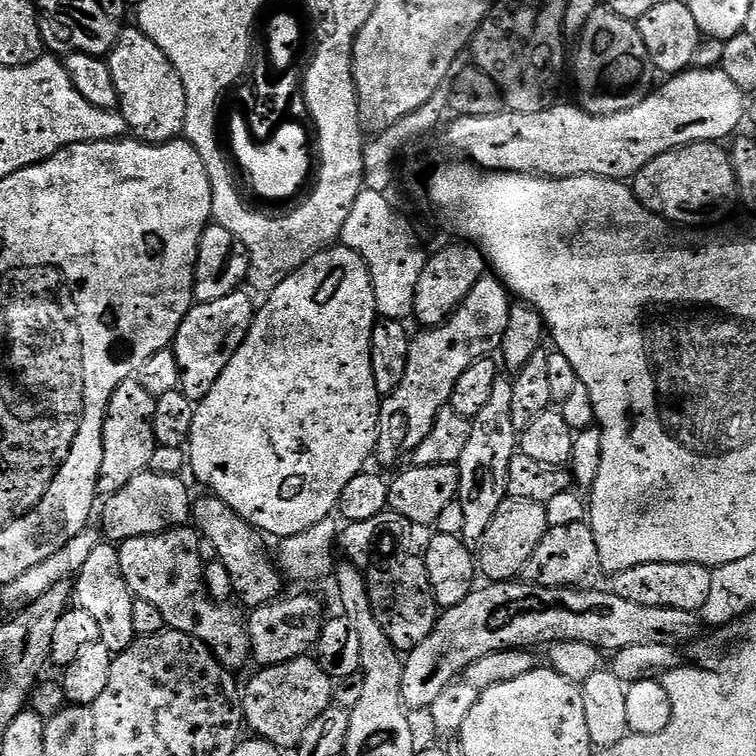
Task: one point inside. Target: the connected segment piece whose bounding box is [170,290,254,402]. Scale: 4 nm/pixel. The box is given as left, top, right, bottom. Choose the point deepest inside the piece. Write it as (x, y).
(209, 336)

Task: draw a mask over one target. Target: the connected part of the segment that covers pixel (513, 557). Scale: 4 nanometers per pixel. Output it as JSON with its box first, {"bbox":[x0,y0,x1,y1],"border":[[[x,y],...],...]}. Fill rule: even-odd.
{"bbox":[478,498,550,582],"border":[[[505,498],[498,506],[498,514],[490,518],[490,526],[482,534],[478,545],[478,572],[488,582],[516,580],[523,573],[530,554],[538,550],[538,542],[548,533],[550,525],[544,505],[526,502],[526,498]]]}

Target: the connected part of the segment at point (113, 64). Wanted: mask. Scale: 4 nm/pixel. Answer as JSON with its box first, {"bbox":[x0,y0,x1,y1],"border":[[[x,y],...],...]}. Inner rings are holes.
{"bbox":[106,26,188,144],"border":[[[128,26],[120,33],[118,42],[106,59],[110,75],[114,78],[114,87],[118,90],[118,116],[127,131],[129,128],[132,131],[129,133],[144,144],[169,144],[172,140],[181,139],[185,135],[188,118],[188,86],[185,80],[178,78],[178,70],[174,70],[170,58],[166,58],[166,54],[162,54],[162,50],[158,50],[158,46],[154,46],[140,28]]]}

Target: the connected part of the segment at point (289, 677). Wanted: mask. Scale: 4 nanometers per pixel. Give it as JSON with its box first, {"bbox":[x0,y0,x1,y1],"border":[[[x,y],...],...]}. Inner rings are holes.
{"bbox":[242,654,334,749],"border":[[[308,654],[290,662],[261,667],[259,671],[242,688],[242,711],[247,731],[249,728],[252,731],[249,733],[269,740],[275,748],[295,749],[302,742],[302,734],[306,734],[310,722],[314,722],[322,710],[333,707],[334,681],[324,673],[320,663]]]}

